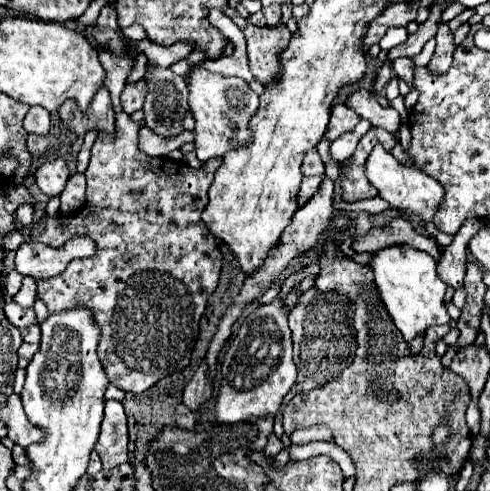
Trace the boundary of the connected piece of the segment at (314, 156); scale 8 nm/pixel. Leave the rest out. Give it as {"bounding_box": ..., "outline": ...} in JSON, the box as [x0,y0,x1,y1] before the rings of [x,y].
{"bounding_box":[304,149,324,175],"outline":[[[312,149],[306,153],[306,159],[304,159],[304,175],[320,175],[320,173],[324,173],[324,163],[318,151]]]}

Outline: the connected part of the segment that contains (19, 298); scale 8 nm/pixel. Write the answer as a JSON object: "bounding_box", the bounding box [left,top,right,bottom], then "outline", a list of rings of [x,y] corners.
{"bounding_box":[14,277,36,307],"outline":[[[32,277],[22,279],[20,291],[14,295],[14,301],[22,307],[32,307],[36,301],[36,281]]]}

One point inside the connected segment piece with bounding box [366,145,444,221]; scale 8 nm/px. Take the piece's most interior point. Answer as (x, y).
(406, 189)

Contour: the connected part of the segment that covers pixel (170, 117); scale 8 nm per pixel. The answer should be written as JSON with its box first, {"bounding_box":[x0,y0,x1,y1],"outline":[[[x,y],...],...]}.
{"bounding_box":[144,61,188,137],"outline":[[[148,61],[144,81],[148,87],[148,95],[144,99],[146,127],[162,137],[182,133],[182,119],[188,113],[188,87],[184,77]]]}

